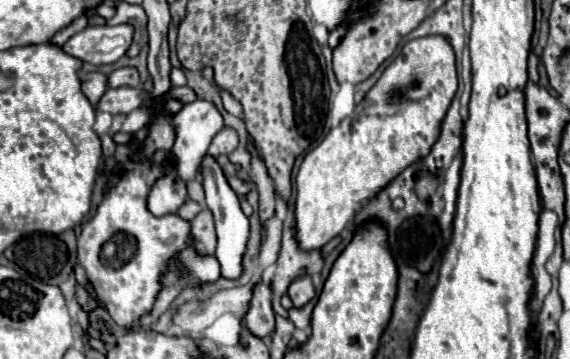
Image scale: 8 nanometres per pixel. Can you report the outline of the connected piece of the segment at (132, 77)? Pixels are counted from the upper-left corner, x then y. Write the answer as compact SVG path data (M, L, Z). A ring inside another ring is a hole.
M119 68L119 70L115 70L109 76L109 86L111 88L119 88L119 86L141 86L137 68Z

